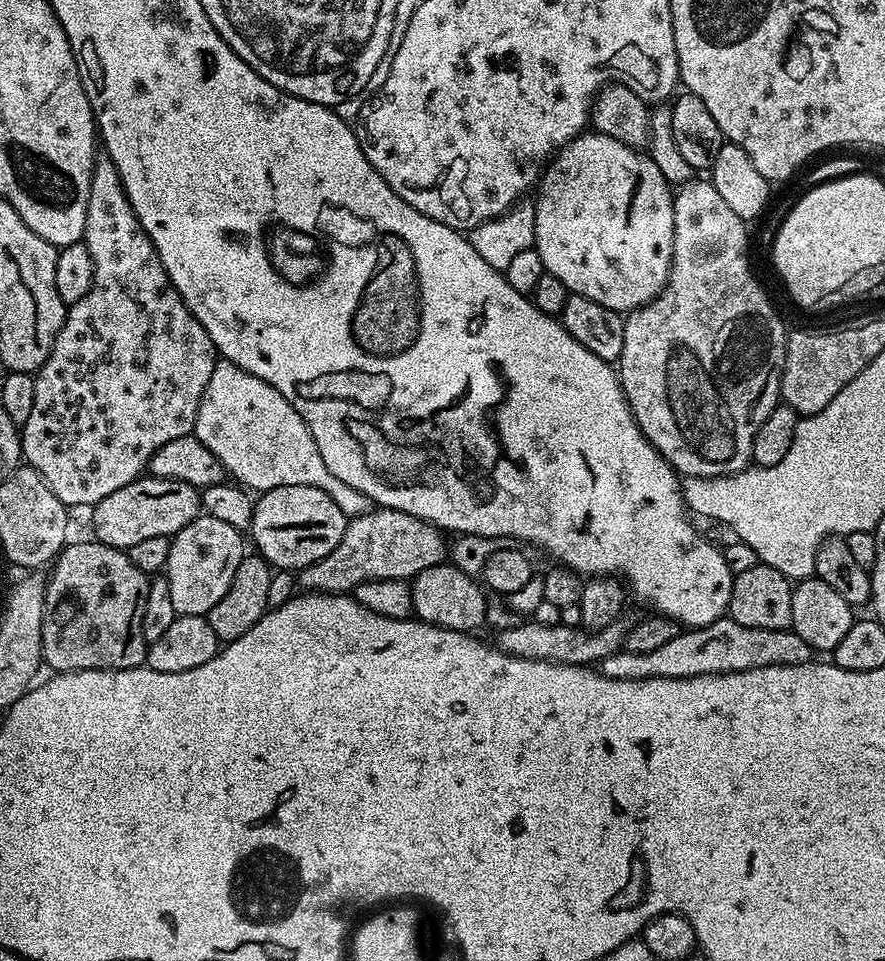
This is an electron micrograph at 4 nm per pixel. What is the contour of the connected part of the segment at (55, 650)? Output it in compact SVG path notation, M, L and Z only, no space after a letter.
M95 538L87 539L61 548L54 561L56 572L46 576L42 618L43 663L47 667L49 664L53 673L82 670L113 672L141 667L148 658L149 641L142 634L142 610L148 597L149 573L138 570L125 549L111 548Z

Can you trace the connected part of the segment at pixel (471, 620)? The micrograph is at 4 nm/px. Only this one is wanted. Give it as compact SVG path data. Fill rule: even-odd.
M441 562L422 570L412 577L410 587L415 619L427 624L472 634L477 631L475 628L483 626L484 619L488 616L485 589L478 583L477 577L462 574L462 570L458 570L451 562Z

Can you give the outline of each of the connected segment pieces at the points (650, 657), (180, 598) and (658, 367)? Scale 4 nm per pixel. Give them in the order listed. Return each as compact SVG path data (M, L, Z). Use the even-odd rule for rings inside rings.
M731 618L710 622L710 626L682 630L670 642L649 650L646 654L619 651L601 660L598 671L615 680L641 680L642 678L694 678L702 674L730 674L754 670L762 666L779 664L806 664L813 659L814 649L798 634L789 629L758 630L742 626Z
M201 514L171 537L166 575L170 582L170 602L174 602L177 616L207 616L211 608L218 606L222 594L230 590L230 582L234 582L238 562L246 554L240 536L243 536L241 529Z
M693 178L687 184L681 184L675 189L672 197L674 206L674 254L672 269L668 275L666 286L655 300L643 304L635 312L627 313L624 325L626 338L622 342L622 354L618 361L620 384L632 407L634 418L642 430L642 434L655 446L661 456L676 469L681 477L685 476L732 476L743 472L752 464L752 447L754 434L758 434L758 426L766 422L770 410L774 410L780 400L780 379L784 369L784 359L788 349L788 336L784 332L784 324L778 313L772 309L766 293L760 289L758 281L752 277L752 268L748 265L748 228L749 225L714 190L711 179Z

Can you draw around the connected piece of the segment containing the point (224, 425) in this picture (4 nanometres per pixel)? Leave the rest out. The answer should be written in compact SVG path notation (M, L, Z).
M217 359L214 374L206 382L194 434L222 462L225 473L253 493L263 494L278 486L314 486L330 494L334 506L349 518L366 514L374 507L366 494L358 494L354 486L346 486L326 470L302 414L274 386L228 360Z

